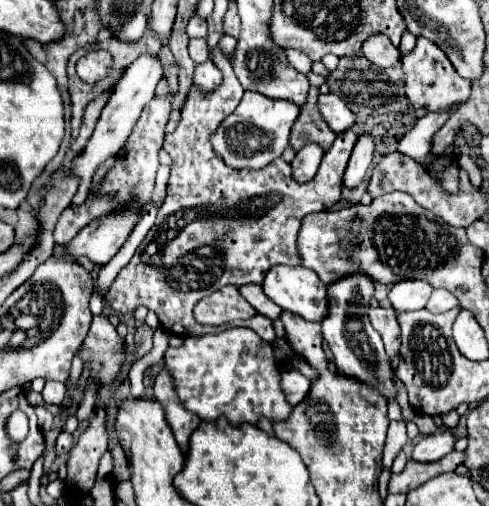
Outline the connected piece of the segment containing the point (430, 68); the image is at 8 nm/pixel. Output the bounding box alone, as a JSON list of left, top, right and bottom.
[401,37,471,111]

